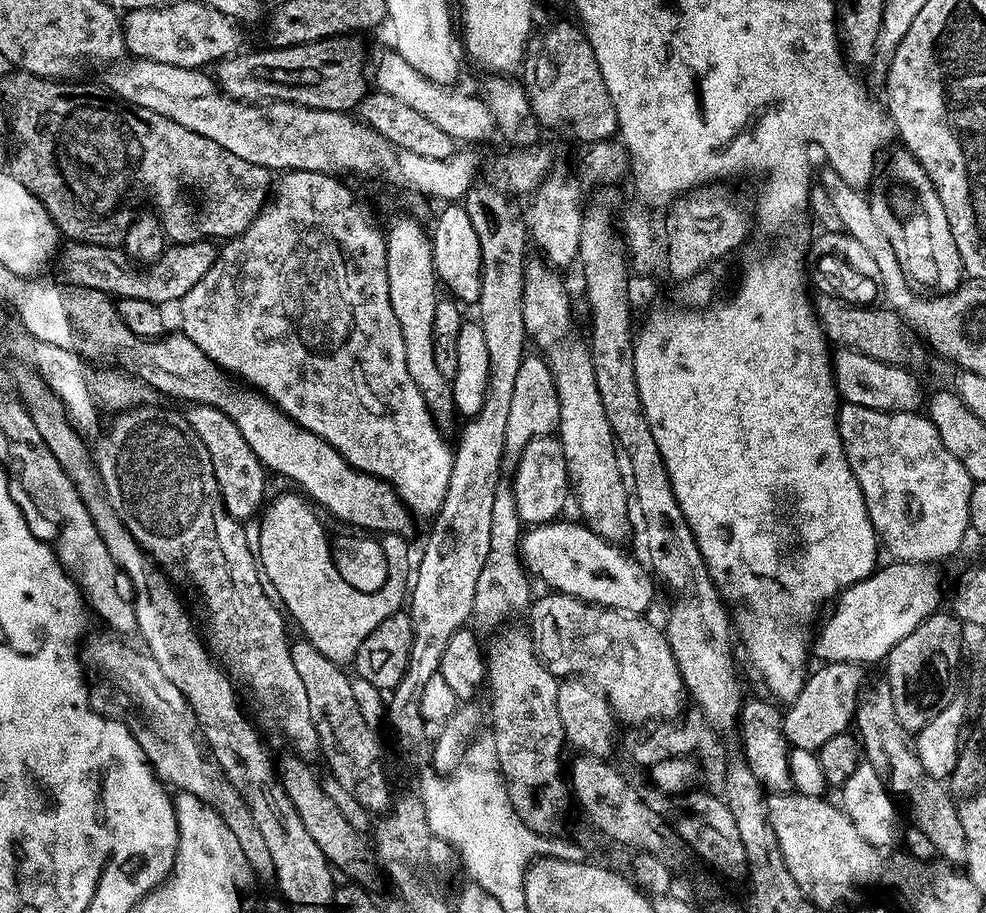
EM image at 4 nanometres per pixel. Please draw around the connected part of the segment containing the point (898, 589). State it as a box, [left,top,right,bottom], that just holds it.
[814,562,941,666]

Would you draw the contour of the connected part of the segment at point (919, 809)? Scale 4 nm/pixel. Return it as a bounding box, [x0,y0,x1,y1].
[854,682,966,865]

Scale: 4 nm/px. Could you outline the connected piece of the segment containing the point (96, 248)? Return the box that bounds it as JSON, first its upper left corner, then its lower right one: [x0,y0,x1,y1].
[59,238,218,306]

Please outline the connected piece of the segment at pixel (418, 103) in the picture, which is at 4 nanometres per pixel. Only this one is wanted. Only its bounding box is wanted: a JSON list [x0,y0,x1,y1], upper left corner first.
[372,48,498,144]

